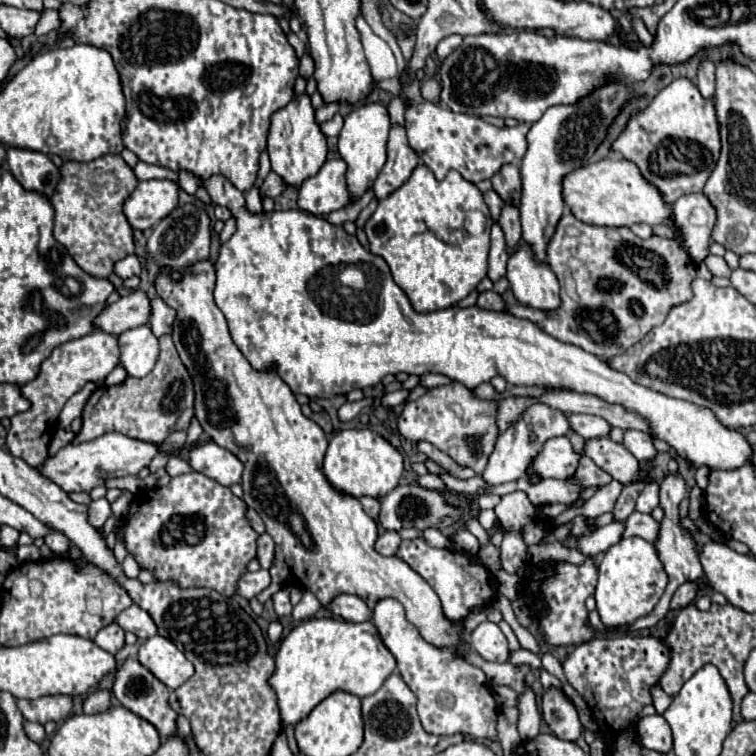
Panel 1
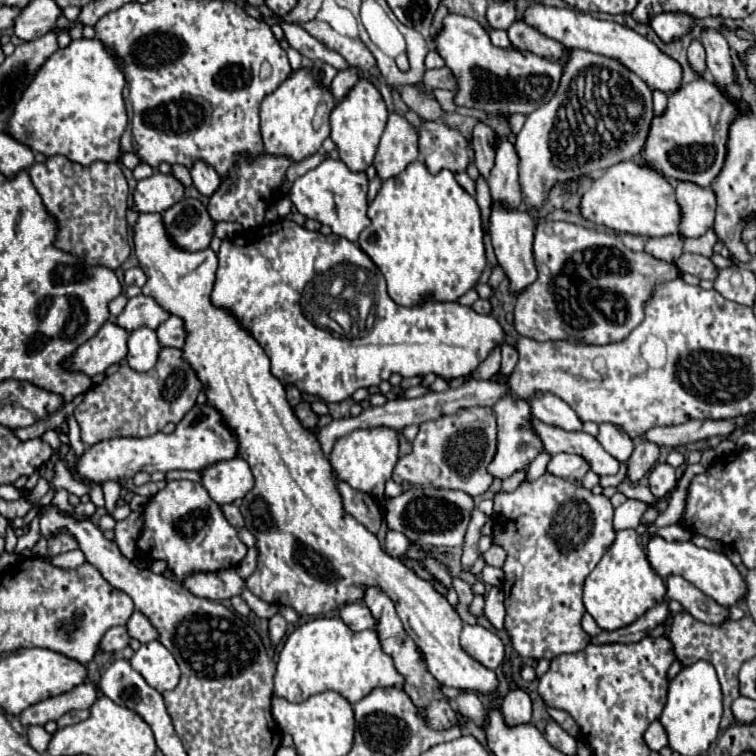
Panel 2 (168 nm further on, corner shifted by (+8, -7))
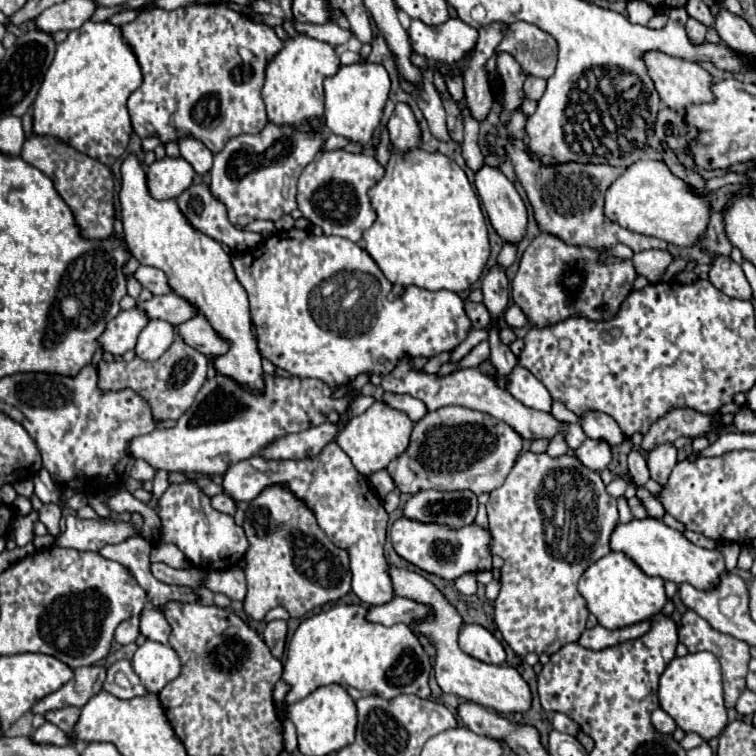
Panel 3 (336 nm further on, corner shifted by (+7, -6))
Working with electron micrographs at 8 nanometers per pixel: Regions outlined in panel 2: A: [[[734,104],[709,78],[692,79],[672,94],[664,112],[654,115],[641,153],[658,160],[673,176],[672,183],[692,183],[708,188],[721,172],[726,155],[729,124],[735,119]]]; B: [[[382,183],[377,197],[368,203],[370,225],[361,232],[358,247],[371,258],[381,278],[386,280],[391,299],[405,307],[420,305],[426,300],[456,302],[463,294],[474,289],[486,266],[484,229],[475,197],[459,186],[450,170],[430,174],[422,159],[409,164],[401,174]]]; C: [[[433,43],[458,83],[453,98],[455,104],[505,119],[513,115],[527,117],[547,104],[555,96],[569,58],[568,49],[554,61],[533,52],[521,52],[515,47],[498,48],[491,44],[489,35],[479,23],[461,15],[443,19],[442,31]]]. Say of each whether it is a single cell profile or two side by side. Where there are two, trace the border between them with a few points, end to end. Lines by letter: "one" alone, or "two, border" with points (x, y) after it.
A: one
B: one
C: one

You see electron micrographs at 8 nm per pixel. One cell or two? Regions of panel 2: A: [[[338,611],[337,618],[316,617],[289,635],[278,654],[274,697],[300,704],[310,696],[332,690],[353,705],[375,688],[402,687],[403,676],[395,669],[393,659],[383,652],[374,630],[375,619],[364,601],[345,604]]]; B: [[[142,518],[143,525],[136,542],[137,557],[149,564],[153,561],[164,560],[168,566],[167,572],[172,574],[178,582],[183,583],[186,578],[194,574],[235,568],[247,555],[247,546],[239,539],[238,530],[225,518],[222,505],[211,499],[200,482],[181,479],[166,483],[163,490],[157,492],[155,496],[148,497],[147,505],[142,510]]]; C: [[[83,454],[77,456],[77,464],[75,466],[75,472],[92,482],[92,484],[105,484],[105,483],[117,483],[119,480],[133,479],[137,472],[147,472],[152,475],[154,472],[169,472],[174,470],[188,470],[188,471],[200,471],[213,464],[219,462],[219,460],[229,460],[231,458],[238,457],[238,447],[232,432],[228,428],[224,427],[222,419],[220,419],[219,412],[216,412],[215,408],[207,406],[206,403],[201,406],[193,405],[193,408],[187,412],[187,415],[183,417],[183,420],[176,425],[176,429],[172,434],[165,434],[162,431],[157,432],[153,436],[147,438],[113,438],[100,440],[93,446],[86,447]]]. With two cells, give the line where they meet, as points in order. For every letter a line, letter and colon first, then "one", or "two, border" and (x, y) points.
A: two, border (338, 617), (355, 631), (367, 628), (373, 629)
B: one
C: one

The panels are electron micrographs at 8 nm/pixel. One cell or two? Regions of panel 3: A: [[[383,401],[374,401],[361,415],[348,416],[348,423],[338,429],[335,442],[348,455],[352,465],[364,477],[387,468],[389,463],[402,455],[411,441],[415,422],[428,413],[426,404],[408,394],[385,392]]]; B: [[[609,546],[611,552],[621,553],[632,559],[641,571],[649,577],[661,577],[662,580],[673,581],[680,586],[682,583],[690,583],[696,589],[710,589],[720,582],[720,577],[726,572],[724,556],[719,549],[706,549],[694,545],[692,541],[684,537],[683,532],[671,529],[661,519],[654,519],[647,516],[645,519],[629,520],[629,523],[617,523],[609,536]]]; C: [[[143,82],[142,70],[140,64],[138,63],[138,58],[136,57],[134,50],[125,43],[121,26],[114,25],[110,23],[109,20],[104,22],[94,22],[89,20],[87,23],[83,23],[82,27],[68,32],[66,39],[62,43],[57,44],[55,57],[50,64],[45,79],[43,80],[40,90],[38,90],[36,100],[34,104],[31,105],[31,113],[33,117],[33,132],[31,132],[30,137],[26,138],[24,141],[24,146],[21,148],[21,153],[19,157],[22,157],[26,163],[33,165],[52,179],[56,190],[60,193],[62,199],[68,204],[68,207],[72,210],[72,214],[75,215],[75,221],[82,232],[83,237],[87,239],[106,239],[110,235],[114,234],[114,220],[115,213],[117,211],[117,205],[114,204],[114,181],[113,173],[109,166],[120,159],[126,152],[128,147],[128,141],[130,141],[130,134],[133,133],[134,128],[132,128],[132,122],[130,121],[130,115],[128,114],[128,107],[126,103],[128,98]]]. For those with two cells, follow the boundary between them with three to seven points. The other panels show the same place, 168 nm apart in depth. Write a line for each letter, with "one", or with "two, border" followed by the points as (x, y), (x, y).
A: two, border (383, 401), (402, 410), (414, 422)
B: one
C: two, border (33, 132), (58, 136), (76, 149), (108, 166)

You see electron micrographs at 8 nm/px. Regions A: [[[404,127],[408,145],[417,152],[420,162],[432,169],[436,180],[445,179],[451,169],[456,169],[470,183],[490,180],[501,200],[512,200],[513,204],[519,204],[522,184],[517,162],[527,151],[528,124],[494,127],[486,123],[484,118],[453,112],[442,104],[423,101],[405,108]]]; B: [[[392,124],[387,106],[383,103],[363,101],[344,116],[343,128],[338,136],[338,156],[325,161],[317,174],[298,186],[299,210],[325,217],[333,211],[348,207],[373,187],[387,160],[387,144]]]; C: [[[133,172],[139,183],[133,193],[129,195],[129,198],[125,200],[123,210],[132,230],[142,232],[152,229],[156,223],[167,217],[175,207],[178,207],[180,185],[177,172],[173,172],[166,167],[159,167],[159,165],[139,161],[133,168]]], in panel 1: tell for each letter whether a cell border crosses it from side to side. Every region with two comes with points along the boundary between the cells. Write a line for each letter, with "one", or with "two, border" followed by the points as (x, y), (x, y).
A: two, border (516, 162), (506, 162), (490, 179)
B: two, border (338, 157), (346, 164), (345, 180), (353, 200)
C: two, border (139, 181), (149, 178), (171, 178), (177, 181)

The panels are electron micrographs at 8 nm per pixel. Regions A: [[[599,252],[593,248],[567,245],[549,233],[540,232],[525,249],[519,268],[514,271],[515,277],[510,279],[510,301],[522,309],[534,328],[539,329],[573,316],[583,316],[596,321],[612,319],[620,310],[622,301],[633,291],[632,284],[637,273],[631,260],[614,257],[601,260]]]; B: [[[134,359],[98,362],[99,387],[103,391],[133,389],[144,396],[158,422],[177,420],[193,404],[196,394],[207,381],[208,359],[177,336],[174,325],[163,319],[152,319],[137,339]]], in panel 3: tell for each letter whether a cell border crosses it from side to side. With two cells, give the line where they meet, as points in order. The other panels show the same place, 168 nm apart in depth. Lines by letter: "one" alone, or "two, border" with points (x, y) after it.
A: one
B: two, border (177, 336), (158, 358), (145, 360), (136, 356)

